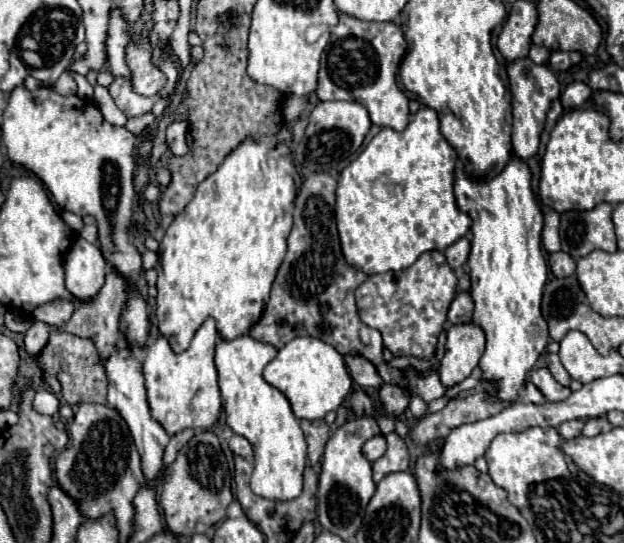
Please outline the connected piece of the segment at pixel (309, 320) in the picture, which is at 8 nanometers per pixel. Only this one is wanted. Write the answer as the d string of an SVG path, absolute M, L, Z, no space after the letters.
M313 173L303 181L295 199L293 229L287 239L289 251L279 267L277 279L273 281L271 299L265 305L263 317L249 331L249 335L255 341L273 345L275 349L283 349L287 341L301 335L317 337L335 347L341 355L361 355L369 359L377 367L383 381L407 387L403 371L391 369L381 359L381 333L365 325L357 315L355 289L367 279L367 275L355 267L349 267L341 255L333 217L335 189L337 181L329 173Z

